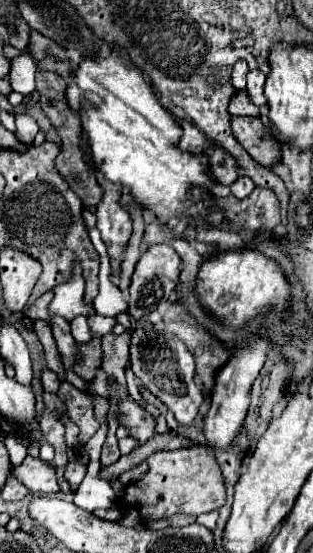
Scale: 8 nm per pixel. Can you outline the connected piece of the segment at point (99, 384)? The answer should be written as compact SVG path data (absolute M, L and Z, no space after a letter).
M101 367L98 368L94 380L92 380L92 382L86 381L86 383L89 386L89 388L97 392L98 395L101 395L103 398L106 399L110 398L110 392L107 388L108 387L107 375Z

